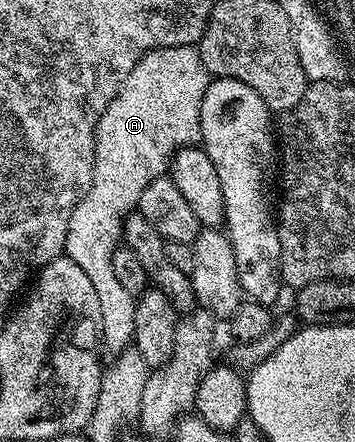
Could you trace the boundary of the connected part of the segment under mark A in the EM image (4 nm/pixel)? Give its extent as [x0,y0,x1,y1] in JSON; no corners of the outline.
[64,47,211,354]

